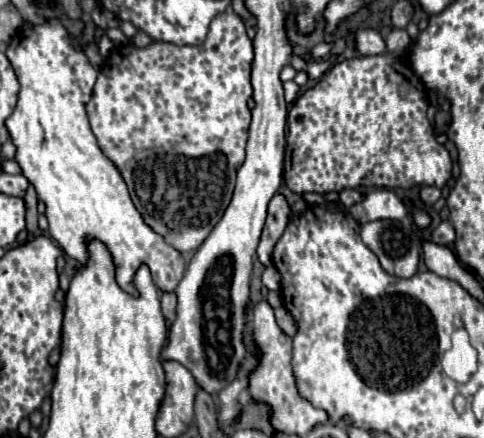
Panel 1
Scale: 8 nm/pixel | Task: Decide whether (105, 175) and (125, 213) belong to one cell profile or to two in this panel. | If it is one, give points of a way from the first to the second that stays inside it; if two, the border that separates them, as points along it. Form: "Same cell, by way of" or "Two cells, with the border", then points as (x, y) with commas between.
Same cell, by way of (110, 207)

